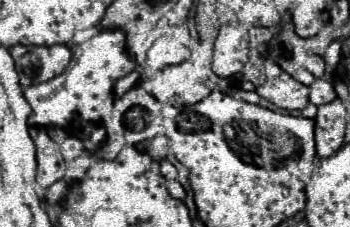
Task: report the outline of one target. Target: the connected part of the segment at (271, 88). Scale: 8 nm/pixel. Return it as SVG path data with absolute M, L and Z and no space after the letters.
M281 72L281 76L277 78L265 80L261 86L255 88L255 92L265 100L275 102L283 110L301 110L309 102L307 100L309 88L299 84L287 72Z

